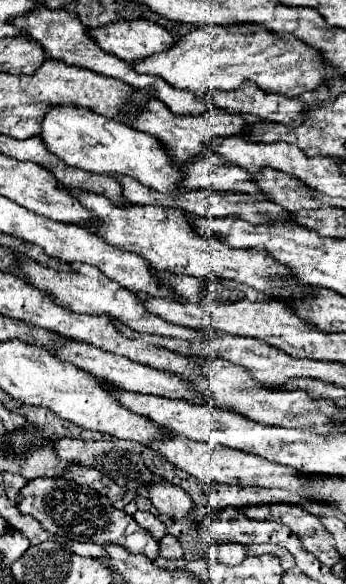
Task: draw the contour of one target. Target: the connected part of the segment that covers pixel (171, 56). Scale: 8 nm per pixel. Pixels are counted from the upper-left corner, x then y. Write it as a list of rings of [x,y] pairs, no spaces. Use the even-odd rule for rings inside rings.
[[[247,23],[231,27],[197,27],[175,43],[171,51],[151,55],[133,67],[135,71],[157,75],[169,85],[189,89],[197,97],[205,99],[205,95],[215,89],[231,91],[243,81],[253,81],[267,93],[299,97],[301,93],[315,91],[319,85],[323,85],[327,63],[323,63],[323,55],[319,55],[319,51],[299,43],[299,39],[279,39],[279,35],[271,35],[271,31],[265,27]]]

